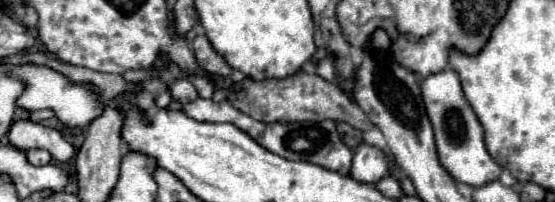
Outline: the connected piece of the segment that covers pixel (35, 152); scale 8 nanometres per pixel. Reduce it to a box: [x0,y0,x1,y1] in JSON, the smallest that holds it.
[26,149,52,165]

